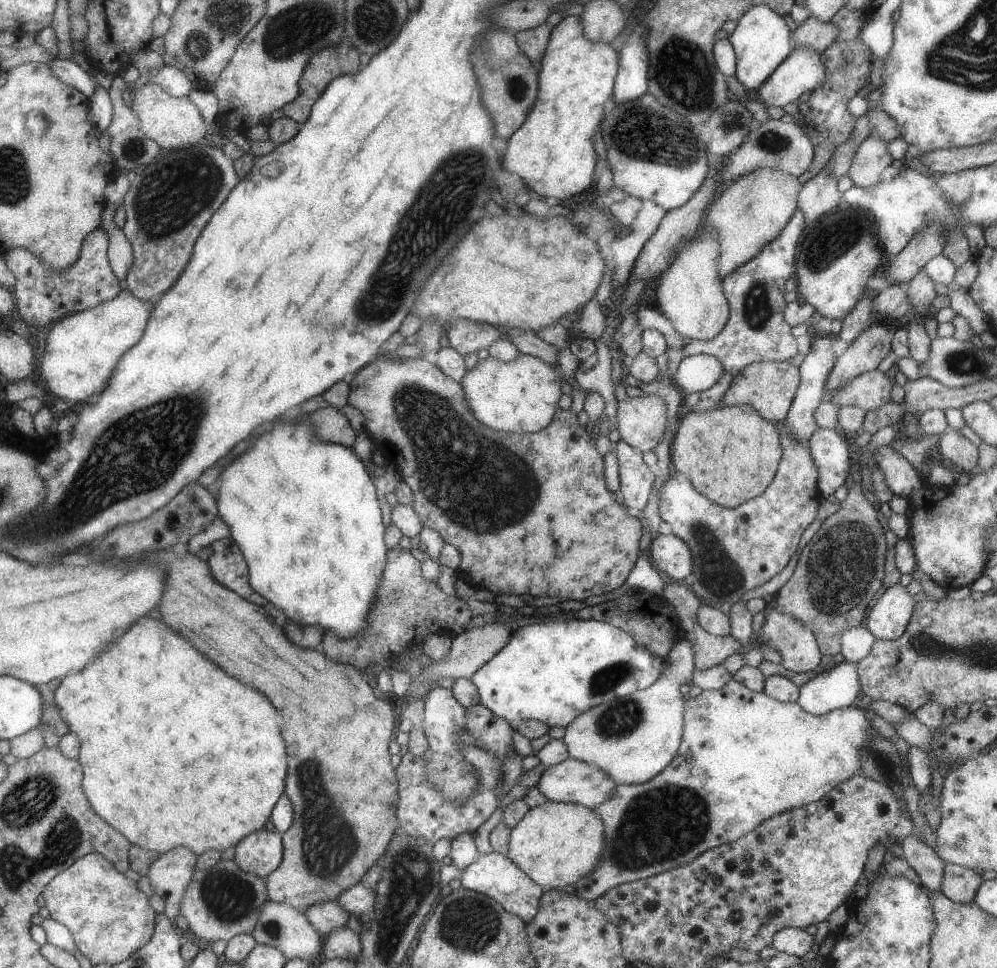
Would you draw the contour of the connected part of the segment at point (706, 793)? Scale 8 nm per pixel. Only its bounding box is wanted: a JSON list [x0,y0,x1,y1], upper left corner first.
[559,679,873,902]

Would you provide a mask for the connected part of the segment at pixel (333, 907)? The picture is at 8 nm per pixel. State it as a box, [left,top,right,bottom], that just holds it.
[303,901,352,937]

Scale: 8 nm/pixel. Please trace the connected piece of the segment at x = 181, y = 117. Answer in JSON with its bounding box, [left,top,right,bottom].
[129,83,207,152]

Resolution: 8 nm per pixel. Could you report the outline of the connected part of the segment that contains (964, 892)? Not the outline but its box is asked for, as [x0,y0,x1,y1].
[939,863,981,903]

